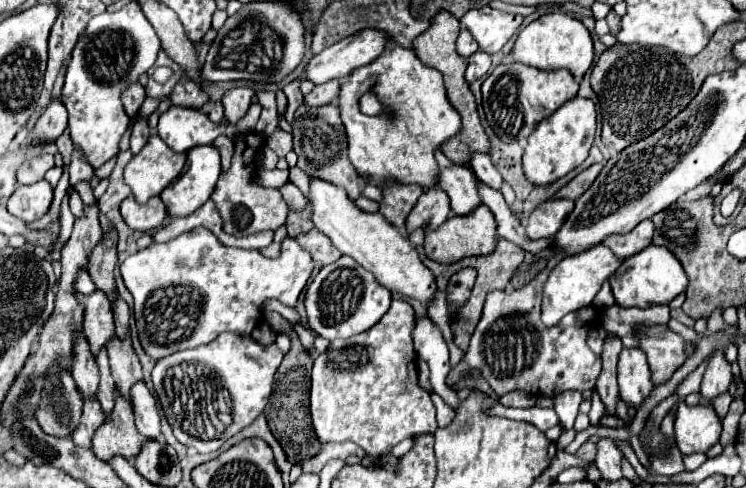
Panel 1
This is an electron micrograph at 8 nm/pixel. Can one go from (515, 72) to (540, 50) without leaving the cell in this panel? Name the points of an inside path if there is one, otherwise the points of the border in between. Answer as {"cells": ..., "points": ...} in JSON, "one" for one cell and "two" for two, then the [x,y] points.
{"cells":"two","points":[[510,58],[512,62],[521,62],[523,65],[530,65],[543,71],[567,69],[580,82]]}

